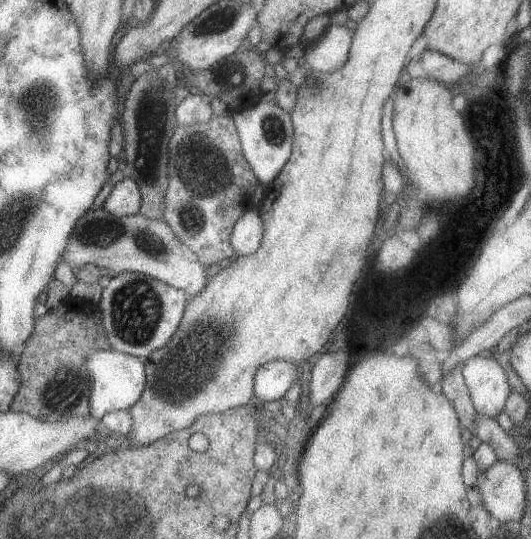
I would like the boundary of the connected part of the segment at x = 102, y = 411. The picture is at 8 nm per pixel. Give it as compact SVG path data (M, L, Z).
M94 350L86 356L86 370L90 376L90 414L99 422L110 412L129 410L142 397L146 388L145 360L111 350Z

